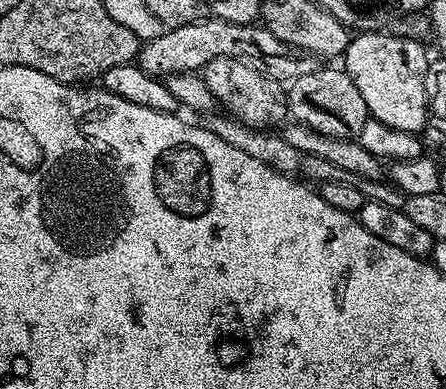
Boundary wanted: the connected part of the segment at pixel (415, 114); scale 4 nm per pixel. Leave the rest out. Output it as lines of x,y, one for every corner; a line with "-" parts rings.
360,32
349,41
342,55
342,69
354,82
354,88
362,94
362,100
366,100
369,115
382,124
390,124
390,128
398,128
398,132
419,135
420,129
430,122
426,96
426,68
430,55
424,51
424,45
423,41
400,37
395,32

